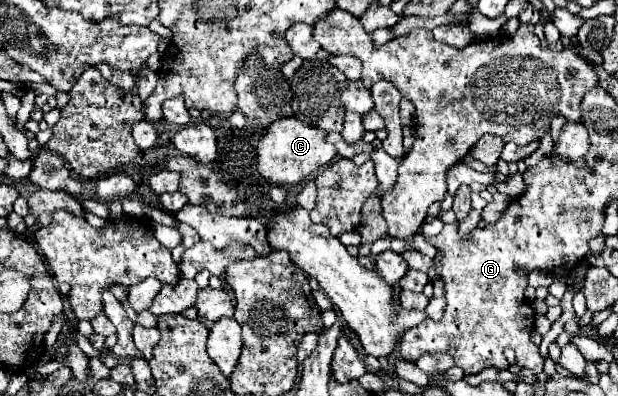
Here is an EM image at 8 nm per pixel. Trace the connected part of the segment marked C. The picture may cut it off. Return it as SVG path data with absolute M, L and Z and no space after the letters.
M282 117L274 121L266 129L266 135L258 143L258 171L262 177L266 177L272 183L300 183L302 179L314 175L318 169L322 169L326 163L330 163L338 153L332 143L326 141L324 129L306 125L304 121L296 117Z

